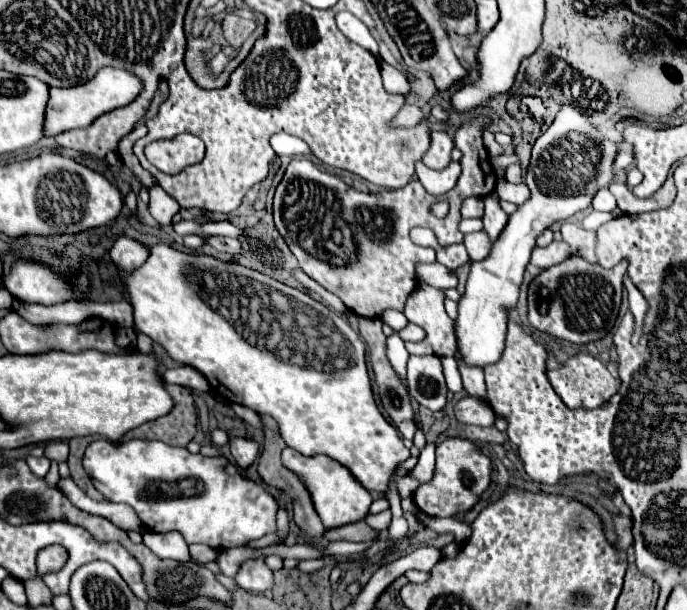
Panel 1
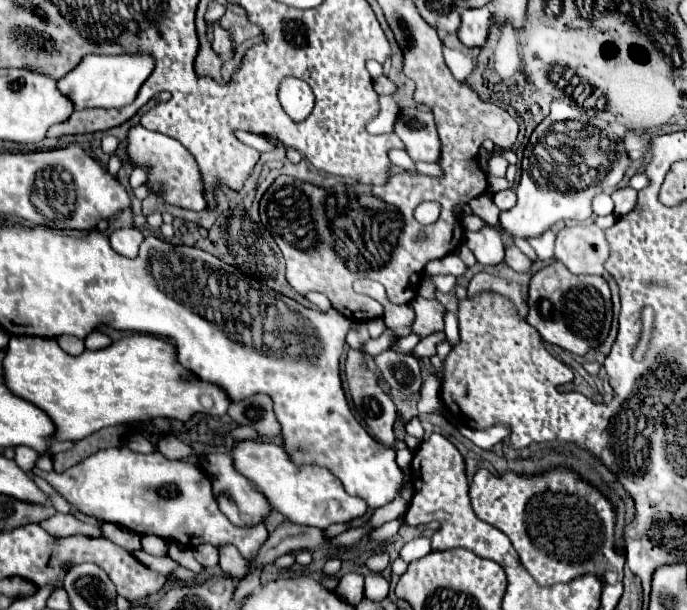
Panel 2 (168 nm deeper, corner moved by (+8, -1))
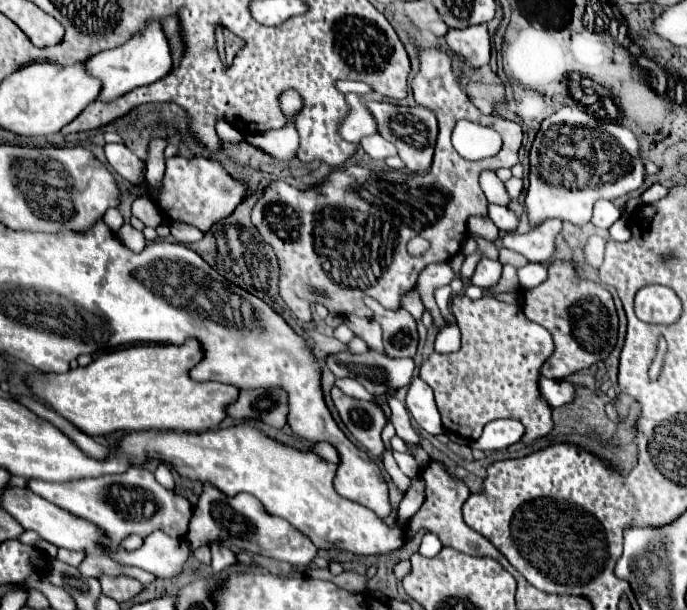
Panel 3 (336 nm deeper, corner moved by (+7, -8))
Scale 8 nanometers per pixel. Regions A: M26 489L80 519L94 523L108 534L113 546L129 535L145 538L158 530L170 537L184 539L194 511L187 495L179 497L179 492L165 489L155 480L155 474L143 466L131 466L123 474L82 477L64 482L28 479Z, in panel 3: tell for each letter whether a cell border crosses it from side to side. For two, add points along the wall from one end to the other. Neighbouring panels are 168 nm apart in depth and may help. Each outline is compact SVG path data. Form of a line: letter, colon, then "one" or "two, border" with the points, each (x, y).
A: one

